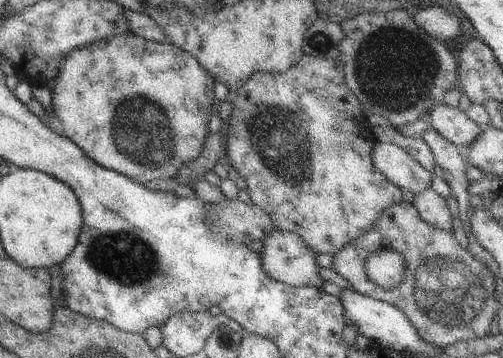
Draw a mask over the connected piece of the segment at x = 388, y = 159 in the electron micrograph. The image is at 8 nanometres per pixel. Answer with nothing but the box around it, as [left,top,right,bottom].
[372,142,431,196]

